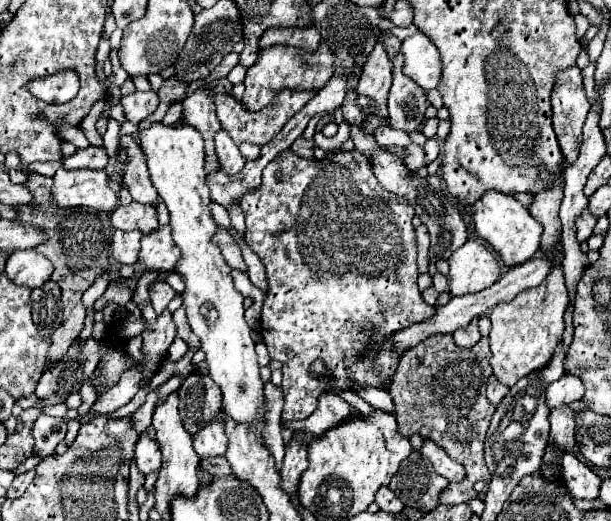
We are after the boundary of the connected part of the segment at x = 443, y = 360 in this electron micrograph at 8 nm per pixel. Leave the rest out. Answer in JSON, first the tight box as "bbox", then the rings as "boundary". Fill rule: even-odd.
{"bbox":[389,334,495,504],"boundary":[[[435,334],[423,340],[421,344],[417,344],[415,348],[411,348],[409,352],[405,352],[397,368],[397,376],[393,376],[389,394],[397,408],[399,432],[405,434],[407,438],[413,436],[415,432],[421,434],[421,438],[429,438],[439,448],[443,448],[453,460],[465,466],[465,472],[467,472],[465,480],[461,484],[449,484],[449,488],[441,494],[441,504],[461,504],[461,502],[469,502],[477,498],[473,484],[477,480],[487,482],[491,478],[487,464],[483,460],[483,440],[485,440],[485,432],[489,428],[491,416],[495,412],[495,406],[489,404],[489,400],[485,400],[485,388],[491,374],[493,374],[493,368],[489,364],[489,338],[481,338],[479,344],[475,344],[473,348],[459,348],[453,342],[451,334]]]}

